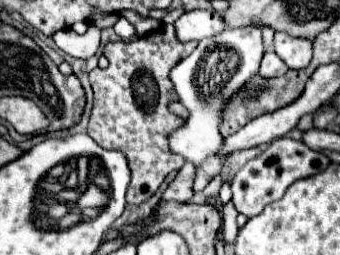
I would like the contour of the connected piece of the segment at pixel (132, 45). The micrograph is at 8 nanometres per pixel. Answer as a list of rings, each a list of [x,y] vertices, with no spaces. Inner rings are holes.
[[[162,24],[156,32],[150,32],[142,38],[124,42],[108,42],[102,48],[102,54],[110,60],[108,68],[94,68],[90,72],[90,84],[94,90],[94,106],[92,106],[92,116],[90,116],[90,124],[88,124],[88,136],[96,140],[96,144],[104,146],[104,148],[112,148],[112,150],[120,150],[126,158],[128,158],[128,166],[132,172],[132,180],[126,192],[126,202],[128,204],[140,204],[144,200],[148,200],[158,186],[162,184],[162,180],[166,178],[168,172],[172,170],[180,170],[184,166],[182,158],[176,158],[176,154],[172,154],[168,150],[168,132],[174,130],[176,126],[180,126],[180,118],[170,114],[168,110],[168,100],[176,100],[176,94],[172,92],[172,82],[168,78],[172,66],[176,66],[176,62],[184,60],[198,42],[178,42],[176,34],[174,34],[174,24]]]

